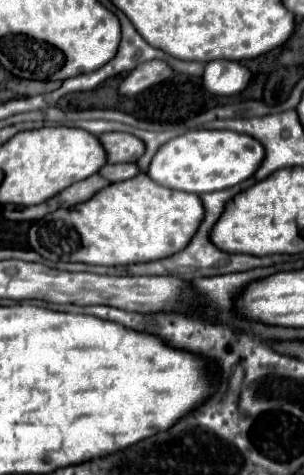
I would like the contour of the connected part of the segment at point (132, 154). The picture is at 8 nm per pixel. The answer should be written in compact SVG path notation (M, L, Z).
M102 133L98 139L102 141L110 163L134 163L146 151L146 145L130 133Z

